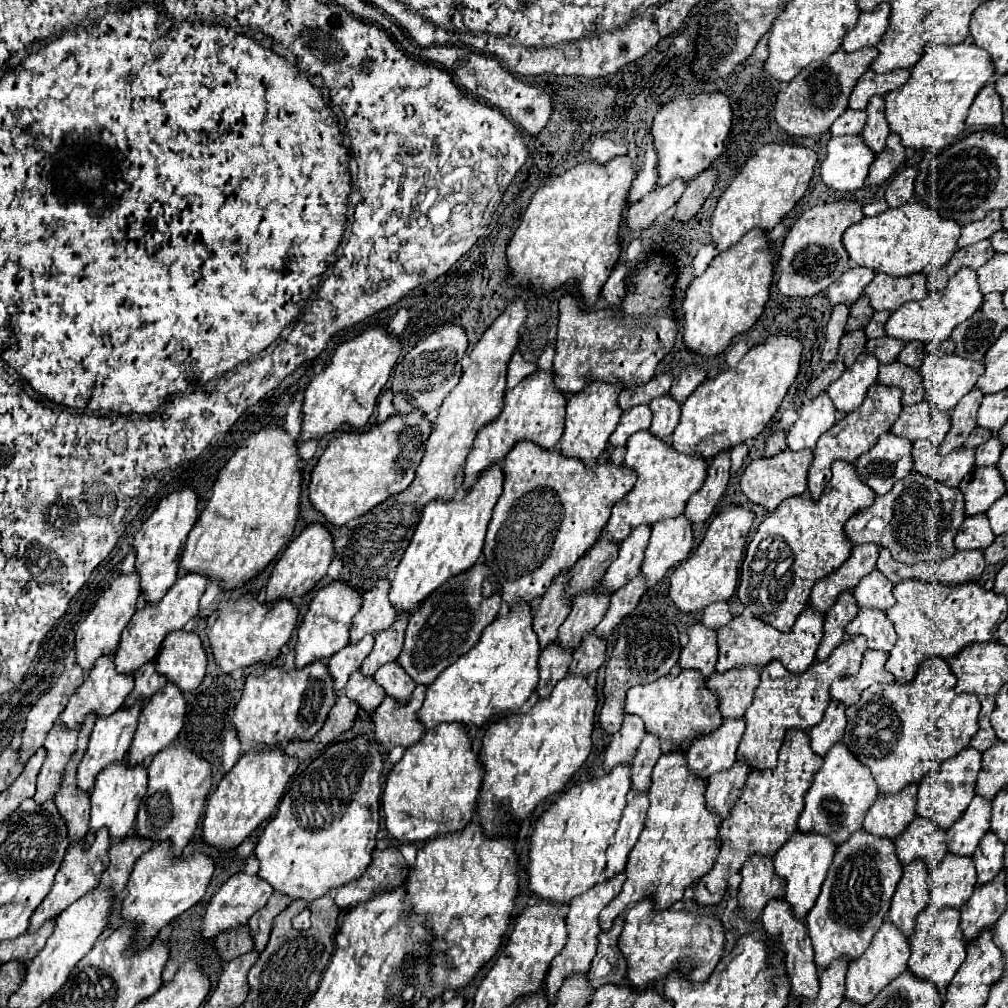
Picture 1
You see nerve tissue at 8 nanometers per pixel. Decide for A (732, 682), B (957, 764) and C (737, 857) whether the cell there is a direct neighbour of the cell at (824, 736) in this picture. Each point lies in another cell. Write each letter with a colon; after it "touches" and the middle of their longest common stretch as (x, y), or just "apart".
A: apart
B: apart
C: touches (811, 747)

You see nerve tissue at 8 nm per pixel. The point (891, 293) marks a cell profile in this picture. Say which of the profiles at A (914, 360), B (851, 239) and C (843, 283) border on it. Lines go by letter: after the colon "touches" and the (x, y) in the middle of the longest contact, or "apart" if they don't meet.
A: apart
B: touches (903, 275)
C: touches (868, 284)

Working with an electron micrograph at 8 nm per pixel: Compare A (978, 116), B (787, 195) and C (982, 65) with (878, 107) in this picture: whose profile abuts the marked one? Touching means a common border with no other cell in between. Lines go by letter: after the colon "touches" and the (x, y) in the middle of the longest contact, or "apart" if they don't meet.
A: apart
B: apart
C: touches (885, 115)

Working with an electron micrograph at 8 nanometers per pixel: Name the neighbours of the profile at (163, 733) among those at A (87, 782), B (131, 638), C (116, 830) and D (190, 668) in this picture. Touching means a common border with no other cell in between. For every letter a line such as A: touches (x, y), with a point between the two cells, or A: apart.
A: touches (134, 730)
B: apart
C: touches (134, 765)
D: touches (175, 685)

